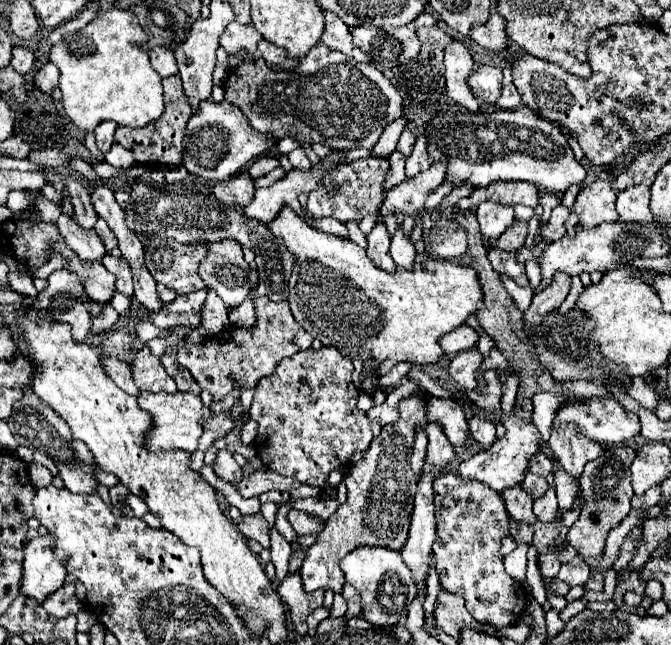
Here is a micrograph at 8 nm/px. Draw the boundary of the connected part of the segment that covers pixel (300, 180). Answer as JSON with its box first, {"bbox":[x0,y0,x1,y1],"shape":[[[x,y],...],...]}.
{"bbox":[240,150,348,224],"shape":[[[330,150],[330,154],[324,156],[324,158],[320,158],[320,162],[314,164],[310,170],[306,170],[306,172],[304,172],[304,170],[298,170],[298,168],[290,170],[284,180],[278,180],[278,182],[274,182],[274,184],[268,186],[268,188],[258,188],[256,194],[254,194],[254,198],[252,198],[252,202],[246,204],[246,206],[242,206],[240,212],[242,212],[246,218],[258,220],[260,224],[268,224],[272,218],[276,218],[276,214],[280,212],[280,208],[284,208],[284,206],[294,208],[294,210],[302,216],[302,206],[298,204],[298,194],[304,192],[304,190],[318,190],[318,188],[322,188],[322,186],[324,186],[324,184],[322,184],[322,178],[324,178],[328,172],[340,168],[340,166],[344,164],[346,156],[348,156],[348,150]]]}

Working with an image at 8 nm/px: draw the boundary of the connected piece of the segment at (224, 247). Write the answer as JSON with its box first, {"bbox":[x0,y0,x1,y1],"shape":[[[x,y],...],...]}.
{"bbox":[200,240,250,308],"shape":[[[236,240],[210,244],[208,260],[200,264],[200,276],[204,276],[206,286],[214,288],[228,308],[240,306],[250,294],[250,290],[246,290],[250,264],[246,264]]]}

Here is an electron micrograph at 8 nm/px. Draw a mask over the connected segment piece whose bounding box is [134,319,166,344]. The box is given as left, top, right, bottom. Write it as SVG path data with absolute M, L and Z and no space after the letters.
M142 319L139 323L136 323L134 331L143 344L157 337L166 337L166 330L158 329L148 319Z

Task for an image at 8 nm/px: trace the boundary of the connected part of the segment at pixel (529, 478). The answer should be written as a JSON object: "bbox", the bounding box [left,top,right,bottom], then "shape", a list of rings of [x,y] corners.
{"bbox":[522,472,548,500],"shape":[[[530,472],[530,474],[526,474],[526,478],[524,478],[524,482],[522,482],[522,488],[536,500],[536,498],[540,498],[540,496],[546,494],[548,482],[546,482],[546,478]]]}

